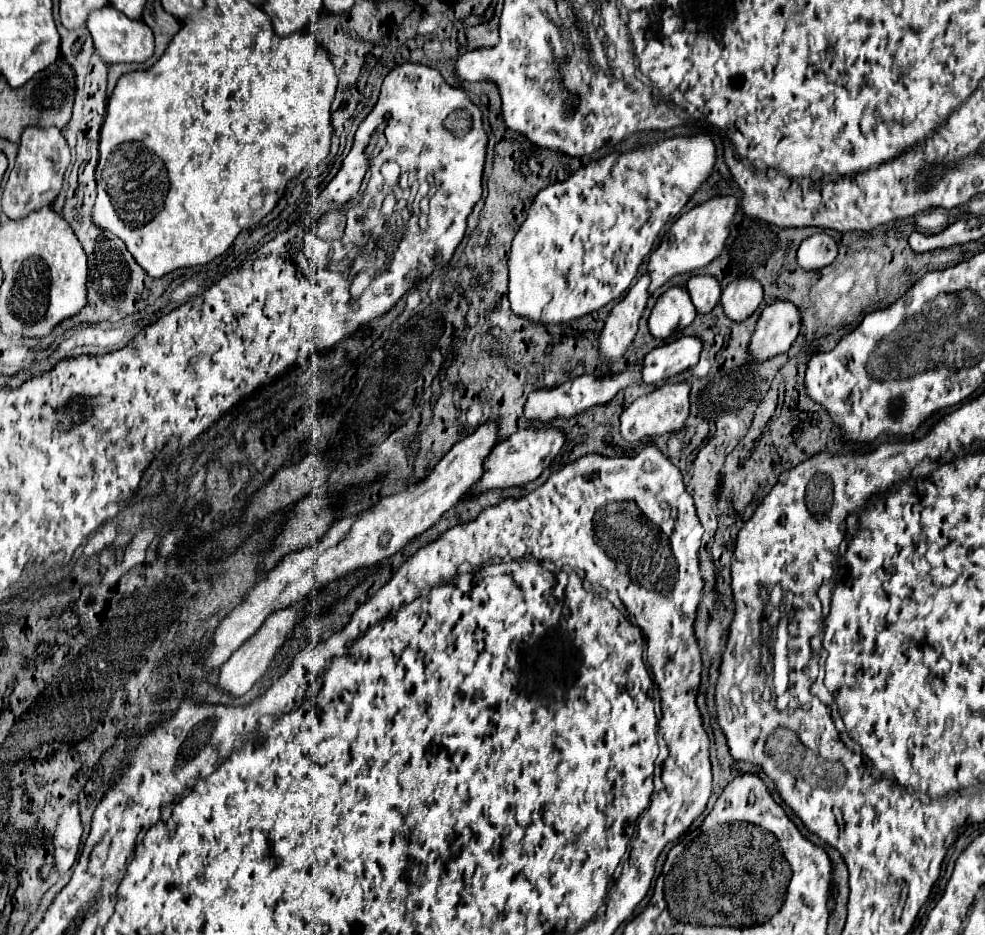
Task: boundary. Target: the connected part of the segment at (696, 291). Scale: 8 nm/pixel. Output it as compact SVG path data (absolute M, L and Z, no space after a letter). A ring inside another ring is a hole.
M696 275L696 277L692 277L686 283L686 289L688 289L688 295L690 295L692 305L696 307L698 315L710 313L714 309L714 305L718 303L720 293L722 293L718 281L714 277L710 277L710 275Z

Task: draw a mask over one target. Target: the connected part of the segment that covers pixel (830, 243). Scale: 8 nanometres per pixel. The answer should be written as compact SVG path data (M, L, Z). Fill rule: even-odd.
M818 233L802 241L798 253L796 253L796 263L804 271L820 271L828 267L838 255L836 241L828 233Z

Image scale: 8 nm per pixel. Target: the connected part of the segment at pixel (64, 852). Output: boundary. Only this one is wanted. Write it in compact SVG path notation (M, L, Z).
M72 801L70 805L64 807L58 825L56 825L56 833L54 833L54 841L52 841L52 857L54 857L54 867L58 871L58 875L64 875L76 861L78 855L78 847L80 847L80 839L82 839L82 821L80 821L80 805L78 801Z

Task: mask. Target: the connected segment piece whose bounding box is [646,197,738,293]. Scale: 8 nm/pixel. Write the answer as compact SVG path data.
M714 197L694 207L692 211L684 213L662 237L656 251L650 255L646 271L650 277L648 293L654 293L676 275L698 271L706 267L710 261L714 261L724 249L724 243L728 239L728 227L736 215L736 209L738 209L738 197Z

